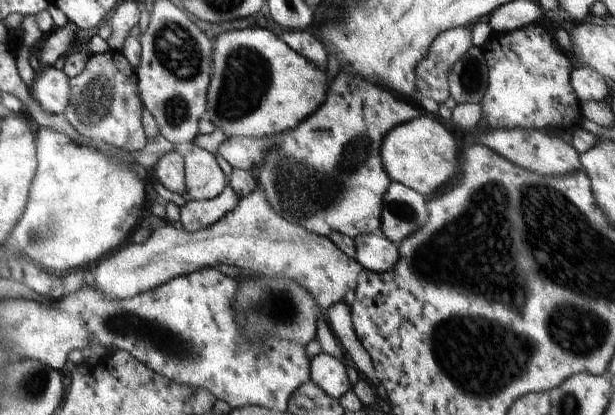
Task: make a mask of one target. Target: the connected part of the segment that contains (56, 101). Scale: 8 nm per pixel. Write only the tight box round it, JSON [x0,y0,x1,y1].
[30,67,70,114]

